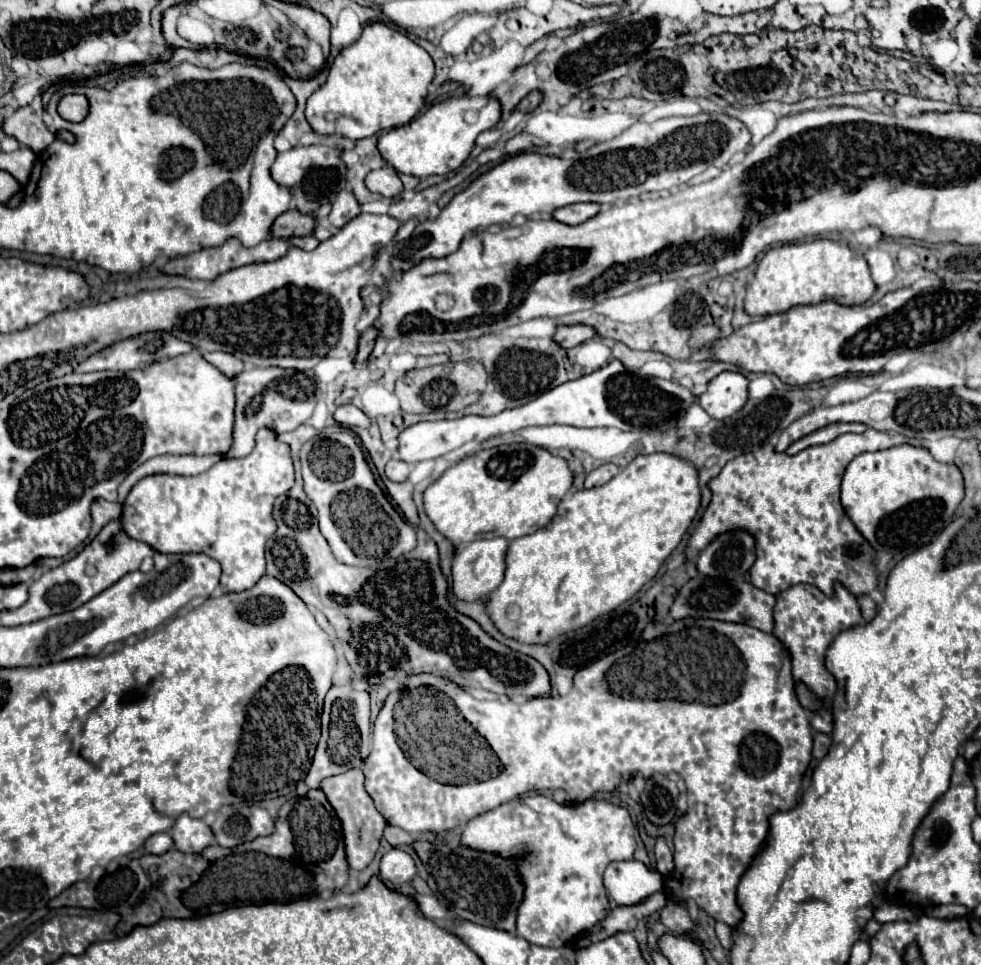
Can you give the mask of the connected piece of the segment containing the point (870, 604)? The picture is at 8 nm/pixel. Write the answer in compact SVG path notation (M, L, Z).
M861 594L861 596L859 596L859 606L861 606L861 612L863 612L865 622L869 622L869 620L875 616L875 608L877 608L877 604L875 604L867 594Z

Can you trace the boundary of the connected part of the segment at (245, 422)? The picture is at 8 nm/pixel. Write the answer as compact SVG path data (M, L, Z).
M253 368L241 372L235 378L235 430L233 430L233 448L225 458L241 458L251 454L255 448L255 434L259 428L271 428L275 434L291 432L313 414L313 408L319 400L317 380L311 370L293 370L293 368Z

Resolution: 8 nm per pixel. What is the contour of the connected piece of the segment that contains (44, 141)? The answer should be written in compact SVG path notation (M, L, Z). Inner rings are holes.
M23 106L5 118L3 130L9 136L15 136L21 144L29 146L33 152L45 150L55 140L55 134L47 130L43 118L37 116L31 106Z

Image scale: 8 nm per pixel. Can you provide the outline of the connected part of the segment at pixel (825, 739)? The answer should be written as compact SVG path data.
M815 732L813 734L813 756L819 760L825 756L825 752L829 750L831 746L831 736L827 734L821 734L821 732Z

